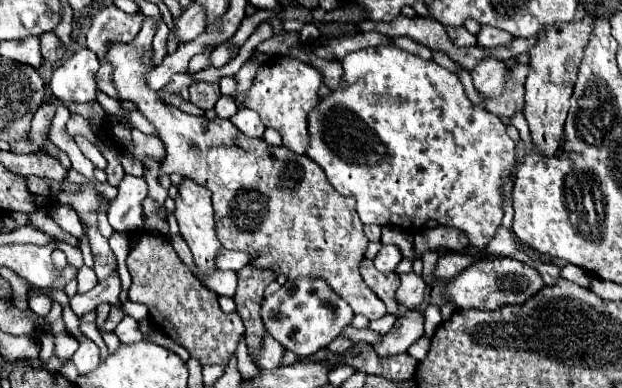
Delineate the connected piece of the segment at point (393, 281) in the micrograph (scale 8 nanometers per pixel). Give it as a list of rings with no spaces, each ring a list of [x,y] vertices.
[[[362,259],[360,261],[360,275],[364,279],[364,283],[384,301],[388,313],[396,315],[398,313],[398,303],[394,299],[394,293],[400,285],[400,279],[396,273],[382,273],[382,271],[376,271],[374,267],[374,261],[372,259]]]

